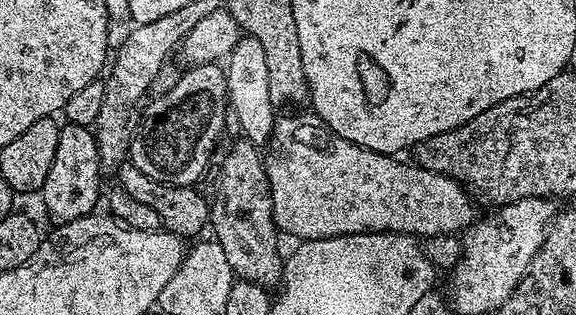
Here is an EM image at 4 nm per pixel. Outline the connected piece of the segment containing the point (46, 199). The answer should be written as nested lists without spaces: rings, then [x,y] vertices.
[[[63,122],[58,132],[60,142],[56,144],[56,157],[52,160],[52,169],[40,192],[42,203],[46,206],[46,215],[54,225],[95,214],[97,207],[94,206],[97,205],[98,194],[102,191],[104,174],[102,160],[98,157],[98,138],[91,128]]]

